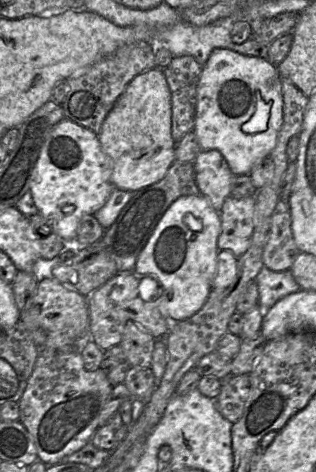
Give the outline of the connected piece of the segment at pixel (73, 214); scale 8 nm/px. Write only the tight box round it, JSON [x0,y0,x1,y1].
[29,117,113,244]

